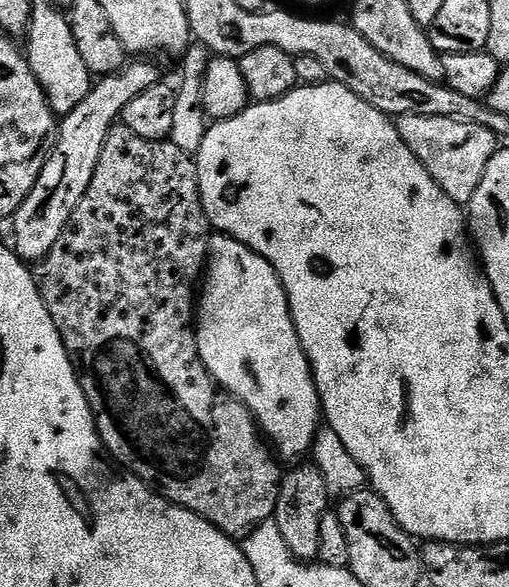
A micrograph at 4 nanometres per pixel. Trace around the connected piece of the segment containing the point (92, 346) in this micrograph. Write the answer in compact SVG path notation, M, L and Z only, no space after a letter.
M118 124L111 128L103 144L99 164L95 164L95 176L91 176L91 184L83 200L79 200L79 208L71 212L71 220L67 220L67 228L63 228L59 240L55 242L55 248L51 248L51 252L42 262L36 263L33 278L37 282L39 296L43 296L43 304L47 304L47 312L51 312L55 320L55 328L59 328L59 336L67 348L70 360L73 361L89 407L93 409L97 431L110 459L114 463L122 462L125 465L122 467L128 473L137 475L176 506L182 506L199 517L206 518L228 538L244 540L251 532L255 532L255 528L272 519L279 500L283 470L277 467L278 459L267 445L257 421L253 419L253 413L239 399L218 386L199 356L195 329L195 299L198 297L199 283L207 265L210 241L211 227L199 192L196 161L187 152L180 150L172 140L143 140L143 136L135 136L131 128Z

